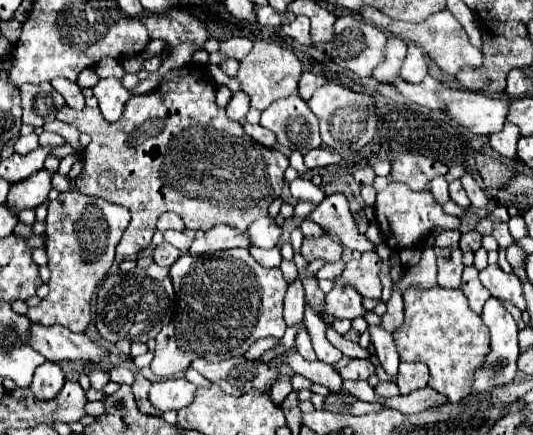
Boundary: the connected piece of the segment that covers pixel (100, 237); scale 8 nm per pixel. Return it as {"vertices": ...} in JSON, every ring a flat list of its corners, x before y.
{"vertices":[[76,190,62,192,48,204,46,252,50,268,50,292,36,308,28,308,26,316,30,322,42,326,60,324,72,332,84,332,88,328,92,320,92,294,114,264,114,250,128,222,130,212,126,208,100,198,84,196]]}

